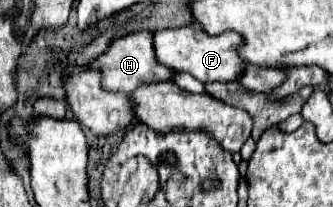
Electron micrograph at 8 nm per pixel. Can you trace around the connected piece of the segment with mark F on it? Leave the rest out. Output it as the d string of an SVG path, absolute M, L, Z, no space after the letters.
M197 24L177 28L177 30L161 30L155 32L155 56L157 62L163 66L177 70L177 72L187 72L201 80L203 84L211 82L237 82L247 66L247 62L241 58L239 48L243 46L243 38L239 34L227 32L219 36L205 34Z

